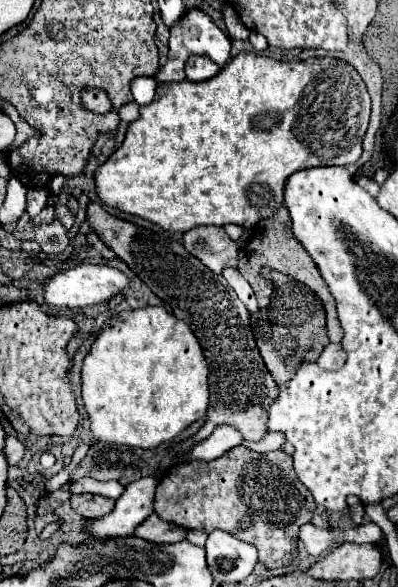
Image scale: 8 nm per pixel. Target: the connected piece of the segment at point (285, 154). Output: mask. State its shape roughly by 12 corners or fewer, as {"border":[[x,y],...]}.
{"border":[[346,61],[158,85],[94,175],[166,231],[252,229],[360,159]]}

